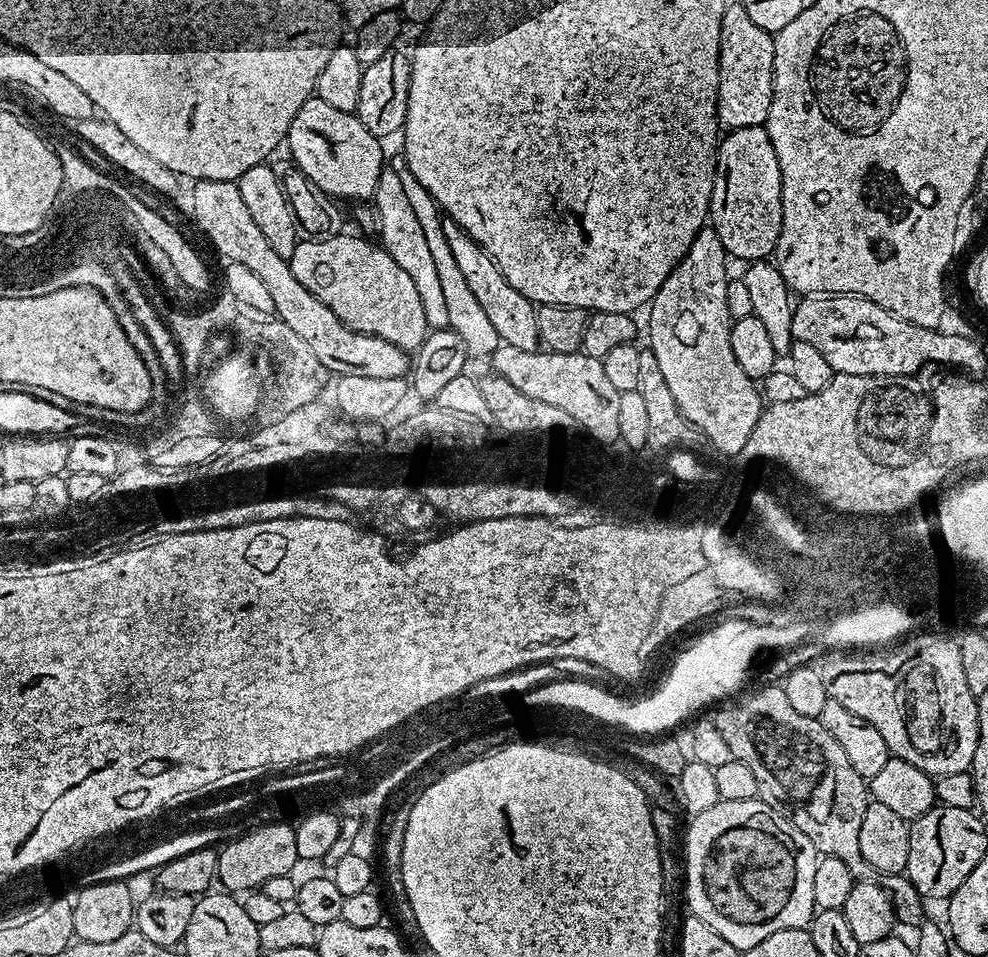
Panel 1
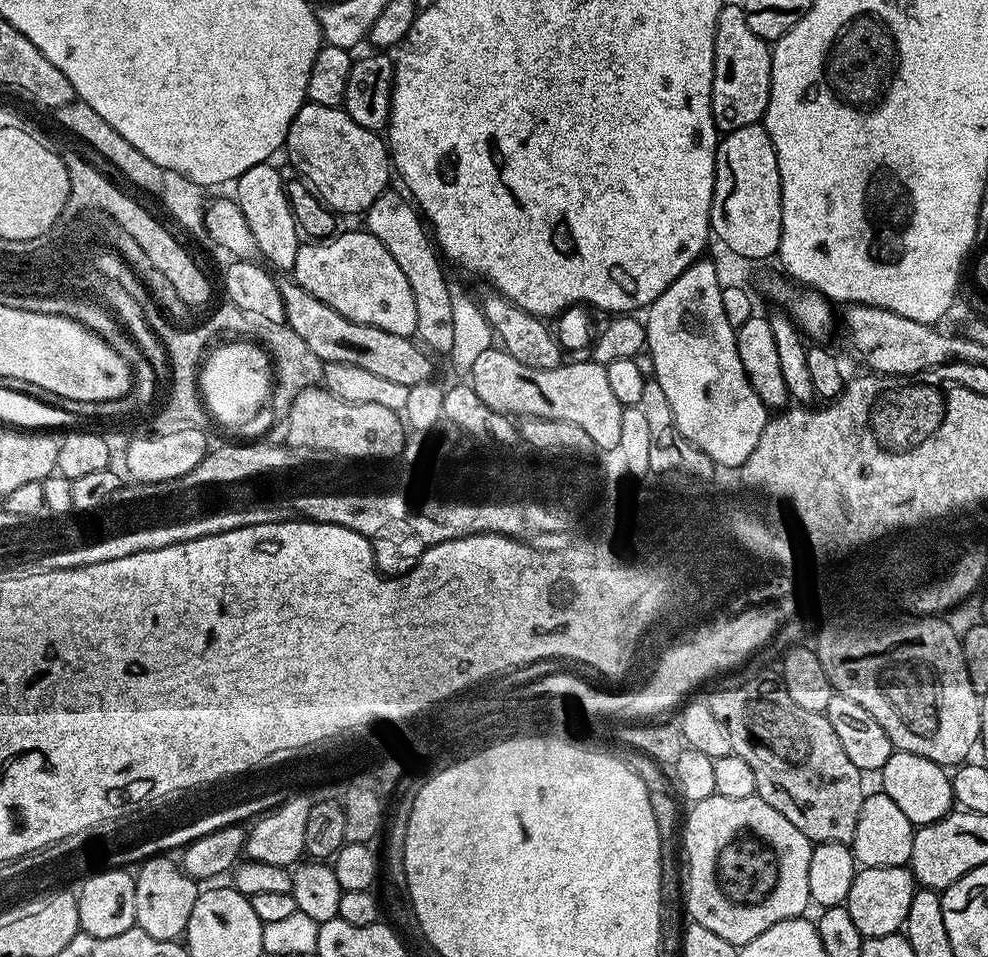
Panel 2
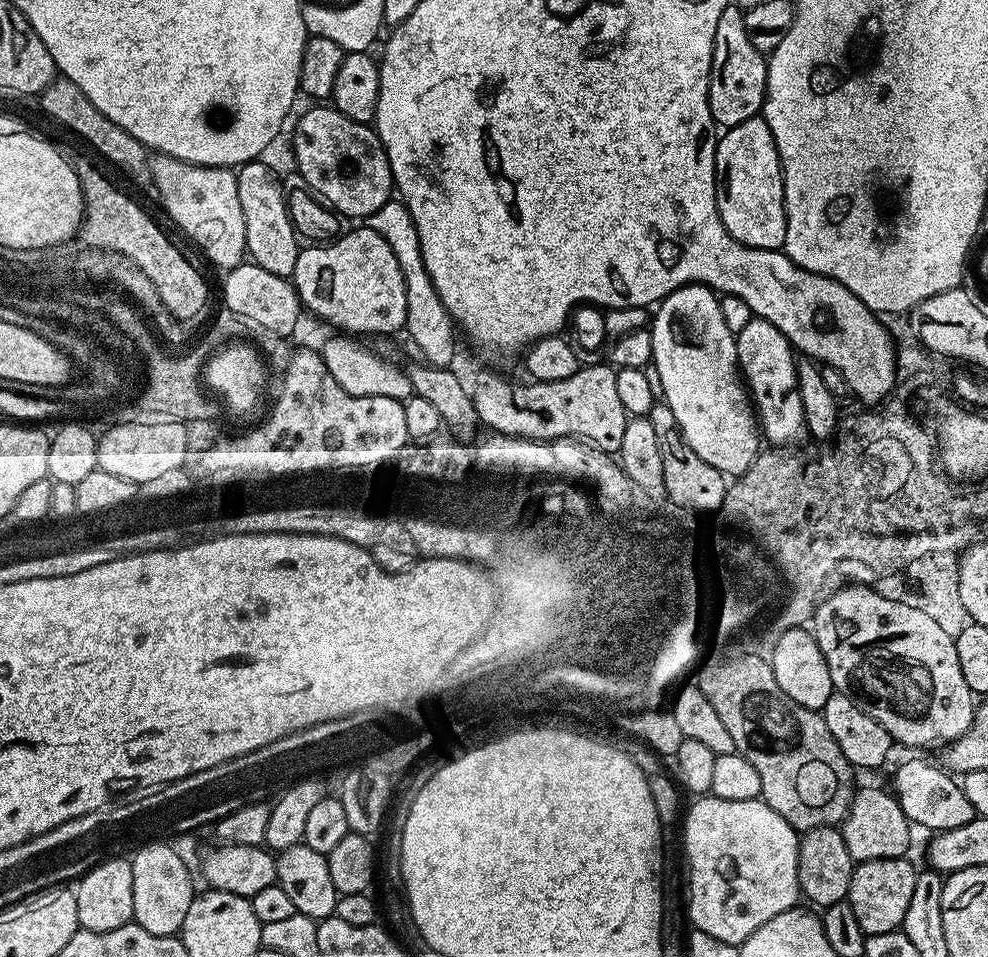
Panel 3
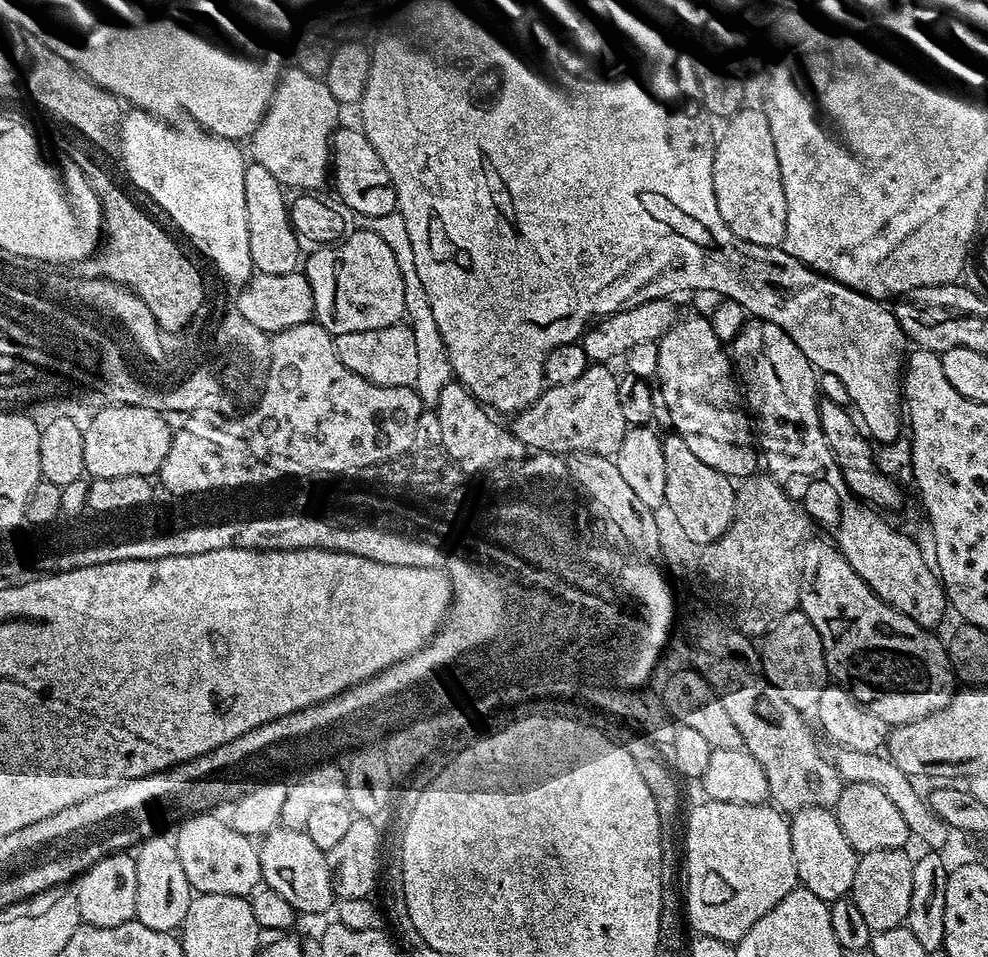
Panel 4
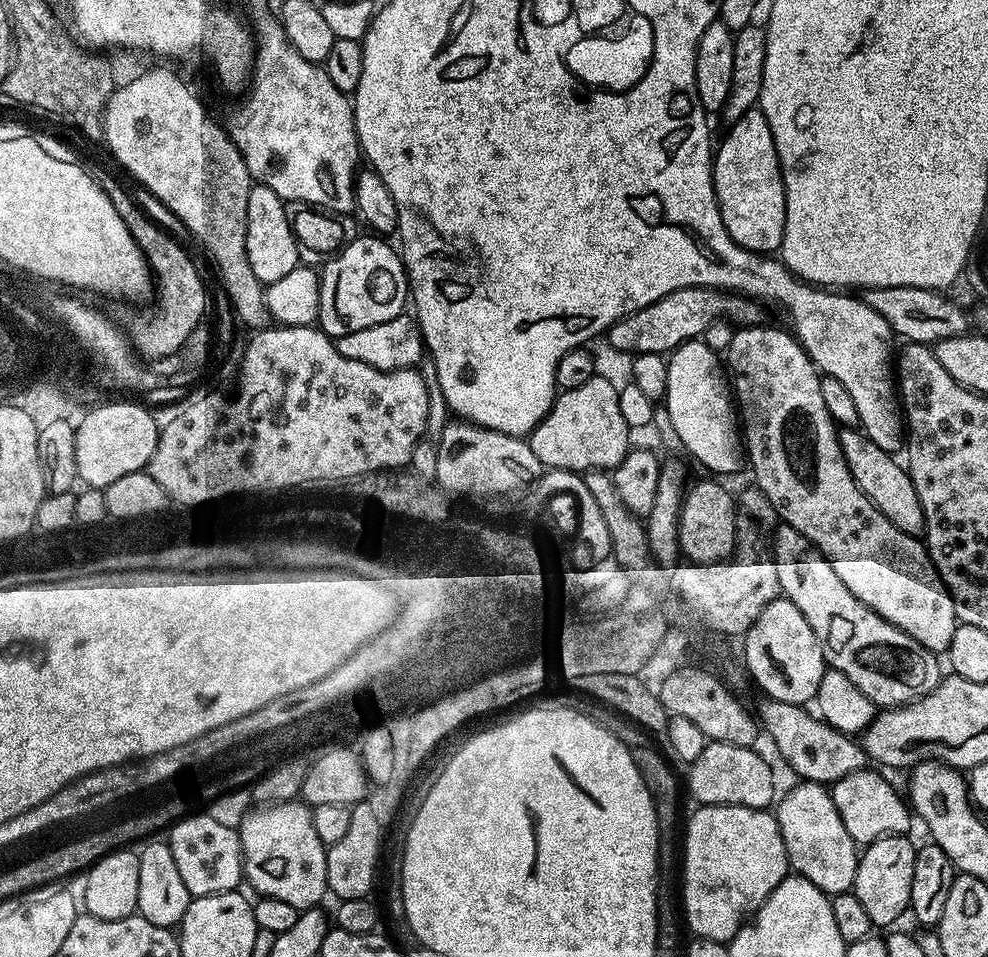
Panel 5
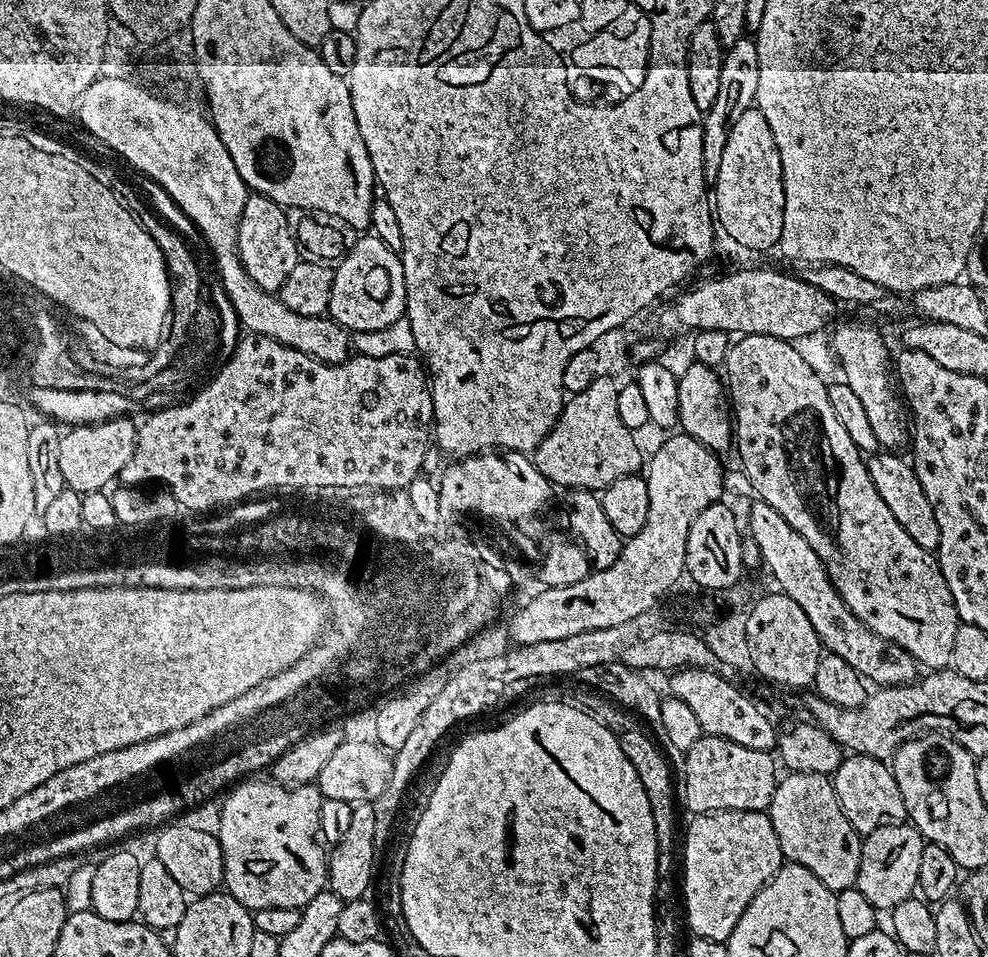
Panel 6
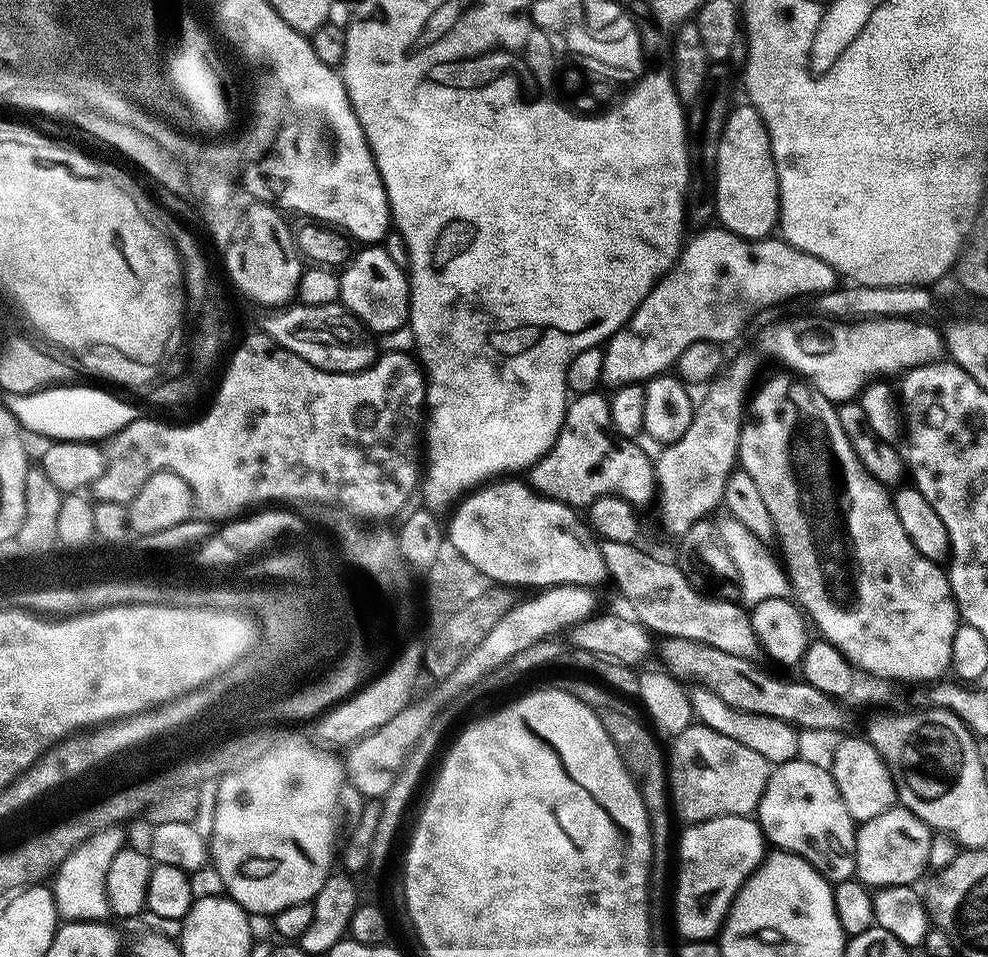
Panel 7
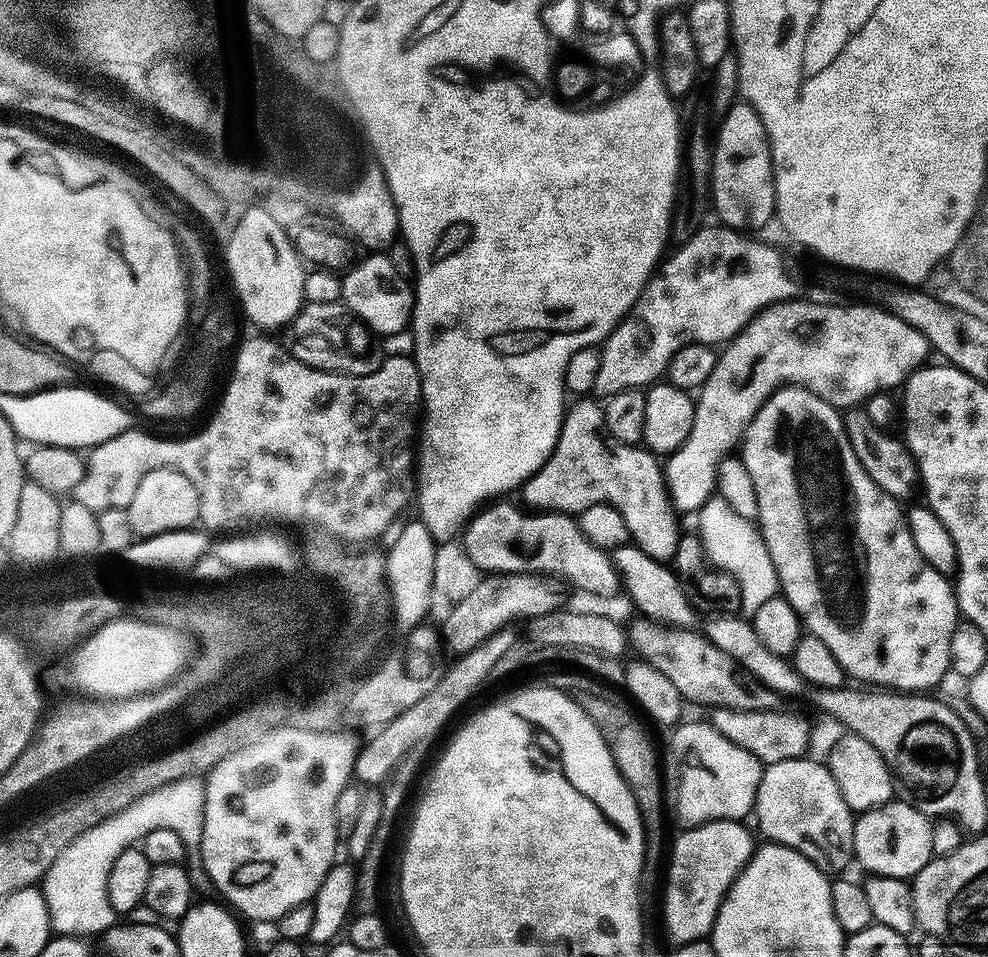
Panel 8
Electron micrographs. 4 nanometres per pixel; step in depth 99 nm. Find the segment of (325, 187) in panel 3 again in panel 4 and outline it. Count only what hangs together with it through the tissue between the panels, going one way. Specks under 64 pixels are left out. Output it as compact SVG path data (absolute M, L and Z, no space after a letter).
M341 126L332 136L330 180L333 185L336 183L335 195L356 215L375 218L397 211L396 191L394 182L390 182L390 173L382 166L378 150L370 146L370 138L359 127Z

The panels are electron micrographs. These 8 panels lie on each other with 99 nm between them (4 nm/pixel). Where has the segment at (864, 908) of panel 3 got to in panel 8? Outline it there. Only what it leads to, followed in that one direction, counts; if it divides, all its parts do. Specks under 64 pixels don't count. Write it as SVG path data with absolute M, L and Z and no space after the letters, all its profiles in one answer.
M889 802L881 808L859 813L855 817L855 859L865 868L864 872L876 876L889 876L903 881L916 876L934 858L932 850L933 821L912 807L911 803Z

